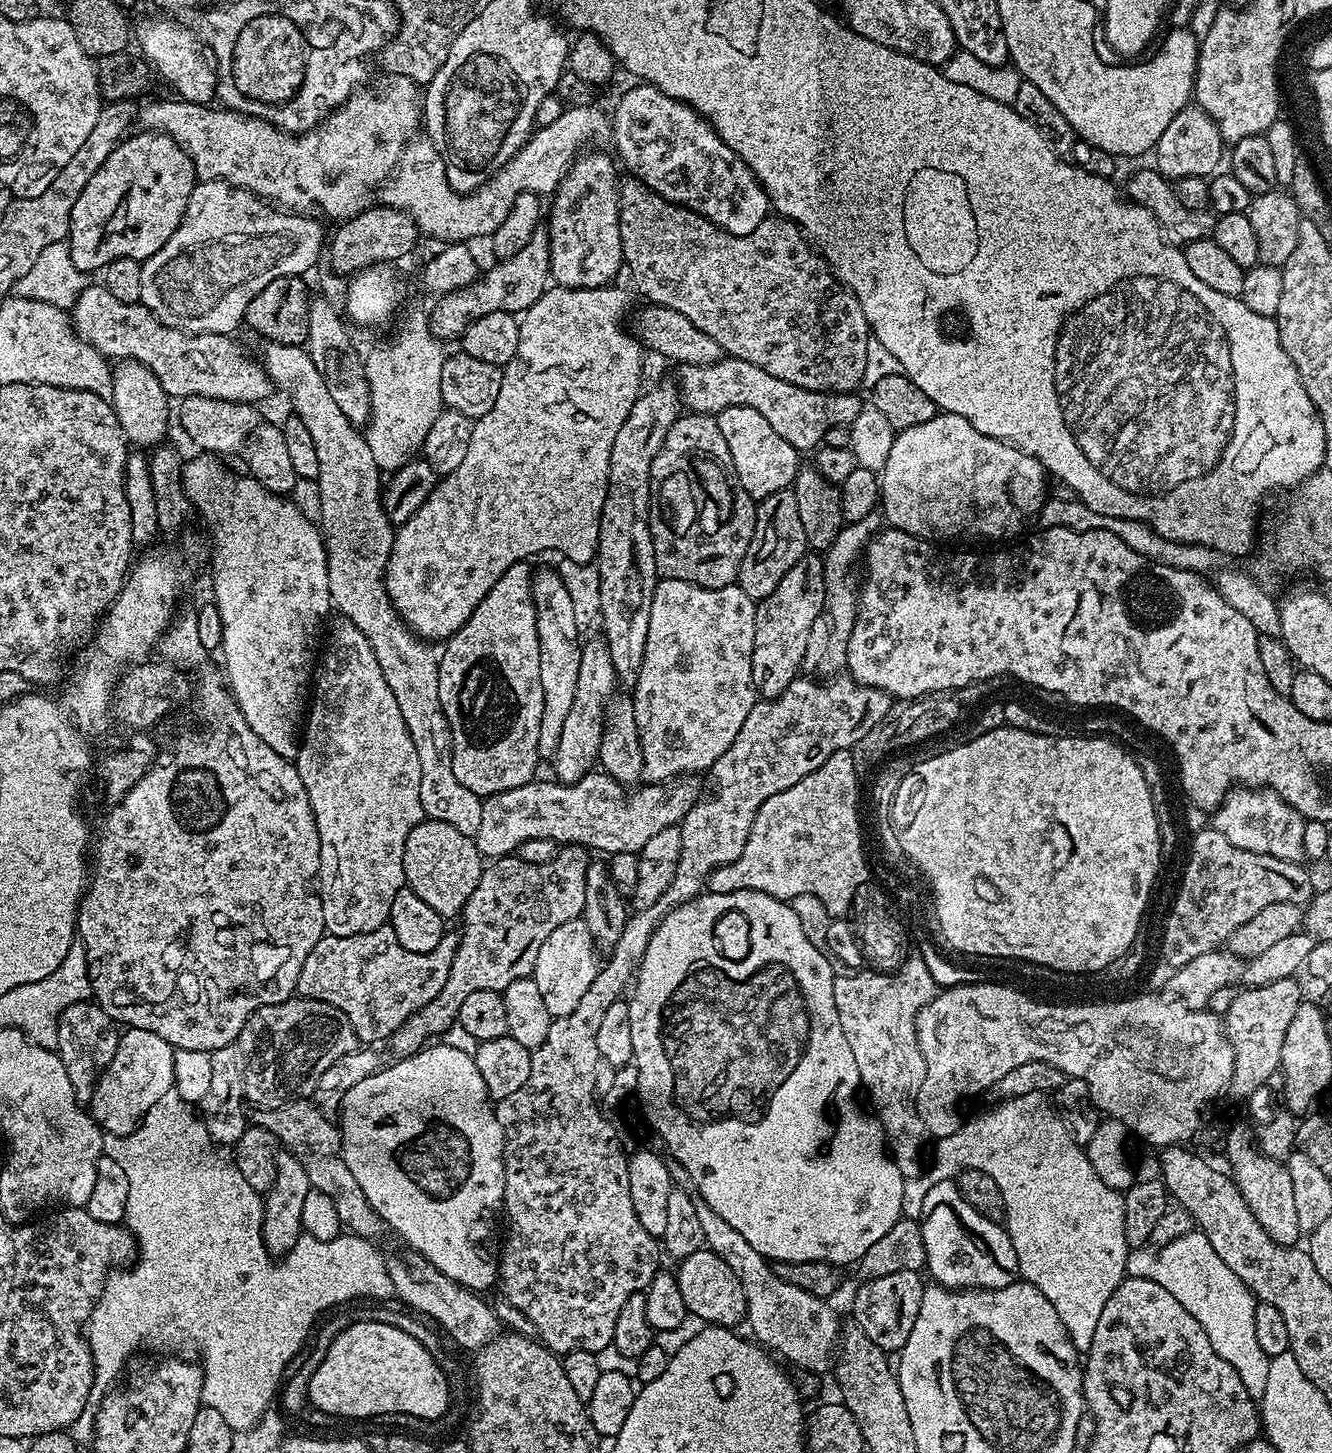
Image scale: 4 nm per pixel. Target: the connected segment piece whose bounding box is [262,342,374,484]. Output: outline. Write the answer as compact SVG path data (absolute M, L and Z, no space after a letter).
M265 343L262 363L268 376L274 382L280 380L292 380L292 404L295 415L302 418L306 430L310 430L310 439L314 442L314 450L318 453L318 478L316 484L324 484L324 468L372 468L374 454L370 454L370 446L361 431L342 414L338 402L334 402L322 374L318 374L318 366L314 366L314 358L310 358L307 347L298 344L273 344Z

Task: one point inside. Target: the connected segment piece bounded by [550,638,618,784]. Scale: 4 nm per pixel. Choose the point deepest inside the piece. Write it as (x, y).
(578, 753)

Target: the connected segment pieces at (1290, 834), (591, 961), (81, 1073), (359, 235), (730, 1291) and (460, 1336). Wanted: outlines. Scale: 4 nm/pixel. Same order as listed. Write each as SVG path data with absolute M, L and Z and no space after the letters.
M1236 790L1215 809L1211 827L1242 850L1256 854L1272 855L1274 858L1299 864L1305 859L1302 850L1302 830L1306 823L1304 816L1294 810L1277 792L1271 790Z
M582 918L562 922L562 926L558 926L558 930L554 930L554 934L546 938L546 942L542 942L542 950L538 950L534 978L538 982L542 999L546 1002L546 1010L550 1010L553 1018L570 1014L570 1010L578 1006L582 994L590 990L590 982L594 982L601 967L602 960L598 955L596 939L590 934Z
M93 1001L74 1003L59 1016L54 1051L59 1056L62 1066L66 1066L66 1078L70 1078L70 1086L74 1090L77 1101L88 1102L92 1099L100 1075L110 1066L111 1059L114 1058L120 1038L121 1033L115 1023Z
M369 206L364 211L343 221L336 233L331 233L326 244L326 264L333 268L343 278L351 278L357 272L364 271L369 266L388 266L391 260L400 260L408 256L416 248L416 240L421 234L416 229L415 222L409 218L403 207L376 208Z
M706 1246L699 1248L684 1260L679 1261L676 1281L682 1290L682 1302L686 1302L689 1313L693 1317L704 1320L705 1325L735 1329L736 1324L745 1323L748 1311L746 1310L746 1294L742 1294L742 1282L738 1282L738 1274L718 1258Z
M389 1259L387 1266L393 1293L397 1297L400 1295L401 1302L409 1304L404 1306L413 1313L427 1318L433 1325L443 1329L446 1336L448 1331L449 1341L452 1339L454 1343L461 1344L464 1348L479 1350L496 1339L502 1325L496 1319L493 1307L490 1304L488 1306L481 1295L462 1287L461 1284L455 1284L450 1278L440 1275L435 1270L428 1270L425 1276L419 1276L418 1273L411 1272L400 1260Z

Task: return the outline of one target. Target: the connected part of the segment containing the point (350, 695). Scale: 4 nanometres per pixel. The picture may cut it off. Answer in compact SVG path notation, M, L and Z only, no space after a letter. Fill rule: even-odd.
M347 618L334 620L324 661L321 664L319 661L314 676L314 695L306 712L306 727L294 763L318 826L318 884L324 887L324 931L330 936L353 936L388 924L394 894L405 887L402 854L406 838L425 819L425 814L420 797L422 766L418 762L418 750L414 750L402 710L398 710L398 702L394 702L394 694L386 686L382 666L378 666L370 642L366 642L354 622Z

